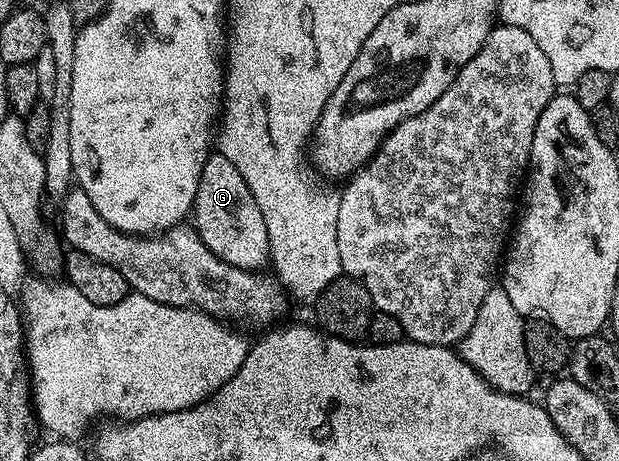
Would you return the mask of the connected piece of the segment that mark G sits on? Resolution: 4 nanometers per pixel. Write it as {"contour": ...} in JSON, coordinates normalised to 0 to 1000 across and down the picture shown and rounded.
{"contour":[[[351,328],[341,330],[318,399],[310,456],[310,488],[325,523],[357,566],[404,590],[425,586],[436,564],[431,486],[405,410],[388,371]]]}

